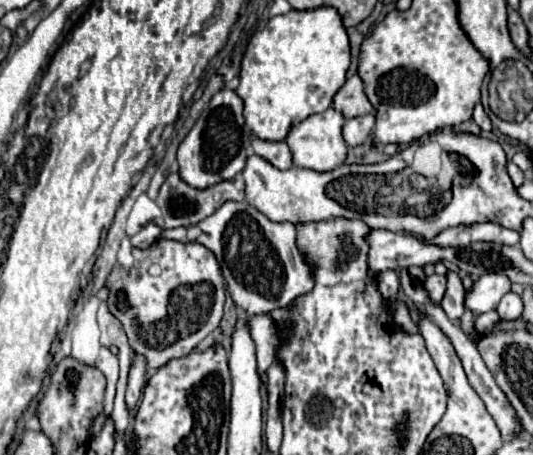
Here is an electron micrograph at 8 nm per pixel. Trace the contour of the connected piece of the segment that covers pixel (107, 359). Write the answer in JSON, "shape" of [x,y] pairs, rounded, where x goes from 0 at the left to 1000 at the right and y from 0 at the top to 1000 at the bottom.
{"shape":[[[189,763],[182,807],[186,807],[186,811],[193,815],[193,824],[201,829],[197,908],[208,912],[208,903],[212,903],[212,868],[216,868],[216,842],[220,842],[220,829],[223,829],[223,798],[220,798],[220,785],[216,785],[201,763]]]}

